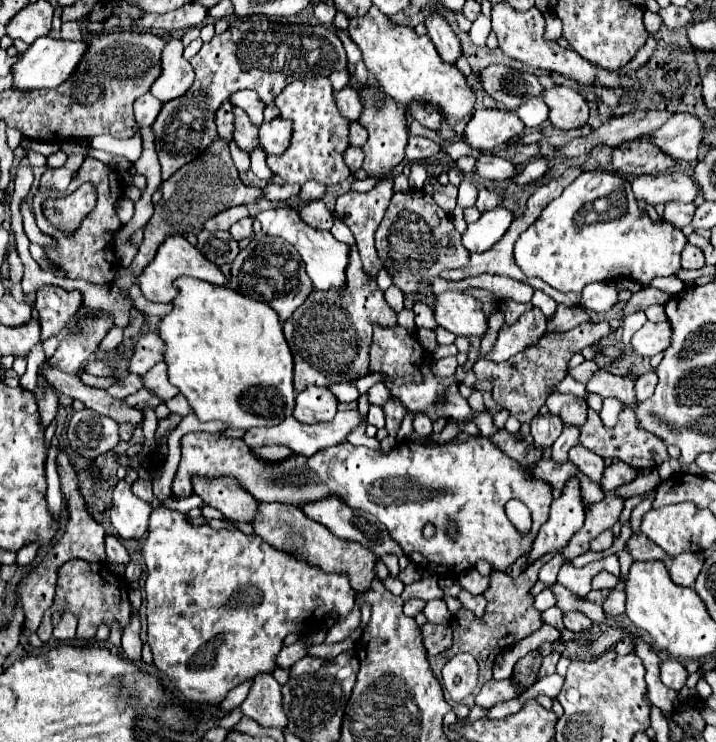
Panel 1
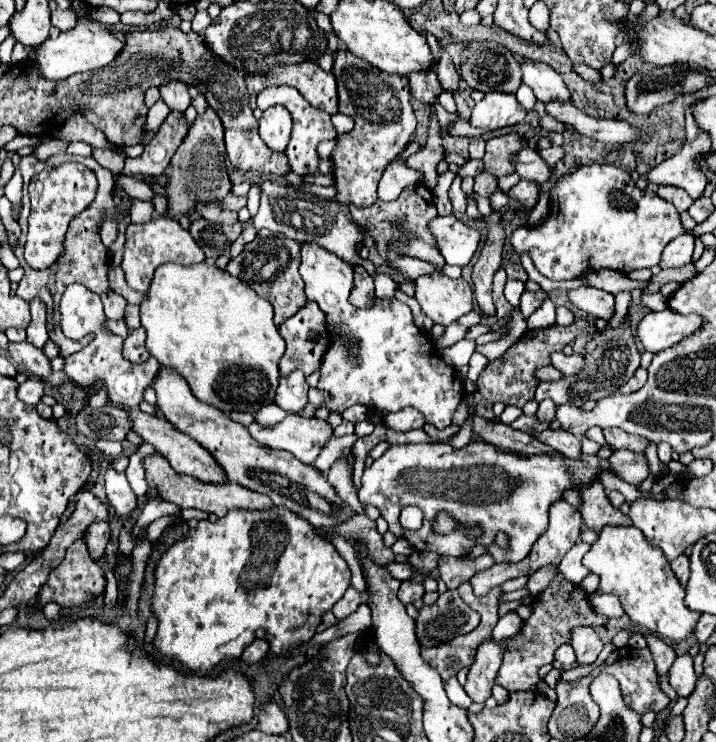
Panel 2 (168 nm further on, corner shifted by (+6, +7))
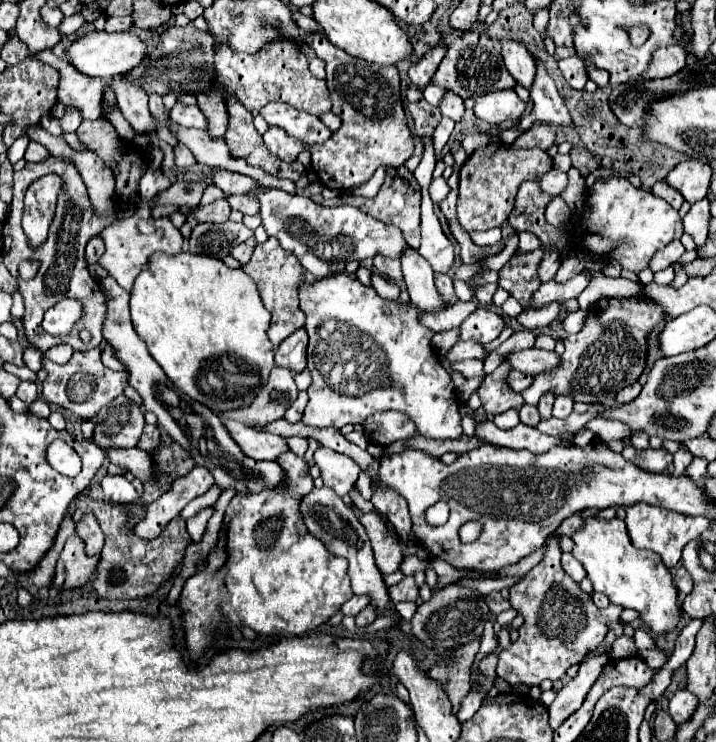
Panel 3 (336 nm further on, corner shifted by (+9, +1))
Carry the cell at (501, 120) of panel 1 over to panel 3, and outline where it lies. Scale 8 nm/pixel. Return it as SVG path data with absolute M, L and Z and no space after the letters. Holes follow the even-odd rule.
M498 90L476 98L474 114L490 124L502 124L506 120L518 122L524 112L524 106L526 104L518 98L514 90Z

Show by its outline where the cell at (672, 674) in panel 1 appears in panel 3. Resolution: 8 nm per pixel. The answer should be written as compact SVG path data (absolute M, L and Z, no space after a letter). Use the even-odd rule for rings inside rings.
M678 690L678 692L674 694L674 698L670 700L670 710L668 710L668 712L670 712L672 720L674 720L678 726L682 726L684 722L688 722L688 718L692 718L696 706L698 706L698 698L696 698L692 692L688 692L688 690Z

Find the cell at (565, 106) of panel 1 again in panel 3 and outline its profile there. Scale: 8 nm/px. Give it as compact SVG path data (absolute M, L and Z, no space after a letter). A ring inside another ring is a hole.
M498 40L498 42L502 46L502 58L504 58L508 72L514 76L516 82L520 82L528 88L530 80L534 78L534 70L536 70L534 58L522 44L518 44L514 40Z

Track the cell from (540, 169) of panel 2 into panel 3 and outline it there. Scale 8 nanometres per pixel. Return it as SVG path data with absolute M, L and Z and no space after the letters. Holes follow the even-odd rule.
M556 168L550 170L550 174L546 174L546 178L540 178L538 184L542 186L542 190L546 190L550 196L558 196L564 192L564 188L568 186L568 174L558 172Z

